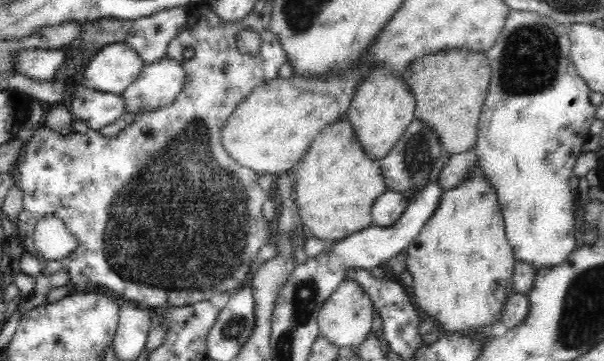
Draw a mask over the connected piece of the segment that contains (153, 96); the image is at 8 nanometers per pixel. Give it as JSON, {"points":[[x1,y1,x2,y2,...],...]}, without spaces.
{"points":[[163,58,145,65,139,77,121,93,126,113,137,113,137,118,147,112,171,106,183,91,185,70,179,62]]}

